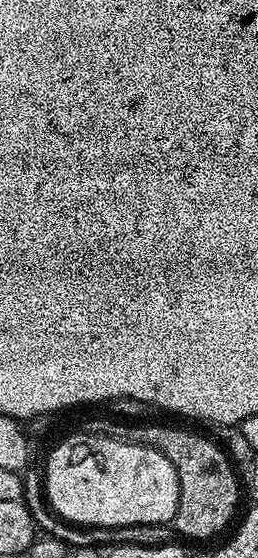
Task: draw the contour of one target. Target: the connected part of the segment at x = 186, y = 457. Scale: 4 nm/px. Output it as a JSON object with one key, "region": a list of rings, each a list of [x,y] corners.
{"region":[[[128,425],[124,430],[119,430],[118,436],[121,441],[149,445],[174,463],[180,488],[174,528],[182,536],[204,541],[222,532],[228,524],[233,524],[232,516],[236,513],[240,493],[242,497],[242,485],[236,482],[236,473],[227,455],[210,438],[192,429],[175,429],[172,425]]]}

